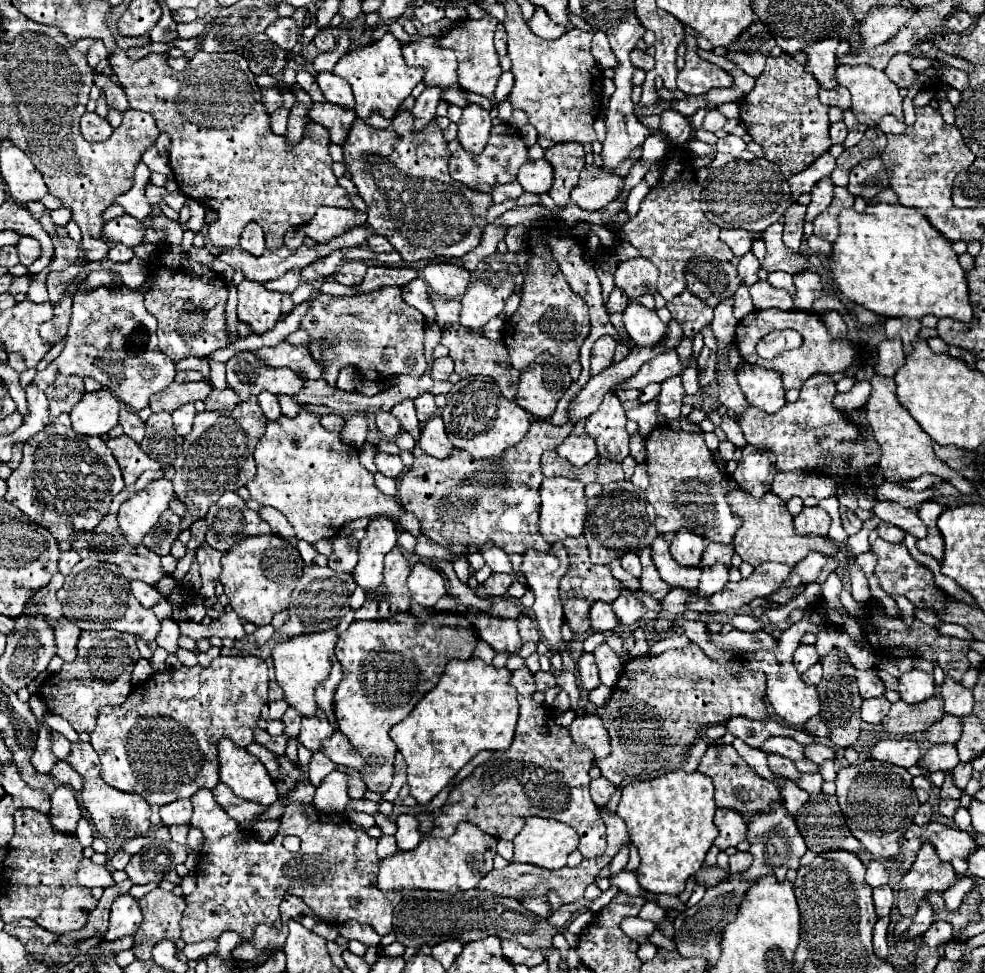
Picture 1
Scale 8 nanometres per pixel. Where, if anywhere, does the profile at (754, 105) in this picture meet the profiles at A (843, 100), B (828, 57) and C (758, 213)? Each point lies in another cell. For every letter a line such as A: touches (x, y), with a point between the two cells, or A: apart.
A: touches (820, 100)
B: touches (812, 75)
C: touches (777, 164)

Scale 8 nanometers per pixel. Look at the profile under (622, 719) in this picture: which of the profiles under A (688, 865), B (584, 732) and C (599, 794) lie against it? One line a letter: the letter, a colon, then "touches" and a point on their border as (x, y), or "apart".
A: touches (650, 776)
B: touches (606, 731)
C: touches (609, 781)

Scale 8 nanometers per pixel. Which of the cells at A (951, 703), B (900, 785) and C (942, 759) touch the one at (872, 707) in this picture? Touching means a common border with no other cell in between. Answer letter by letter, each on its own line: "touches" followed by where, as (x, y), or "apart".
A: apart
B: apart
C: apart

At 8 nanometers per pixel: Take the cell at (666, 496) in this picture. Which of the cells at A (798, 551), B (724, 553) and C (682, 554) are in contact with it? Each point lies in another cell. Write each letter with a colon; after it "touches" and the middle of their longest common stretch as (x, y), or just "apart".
A: touches (733, 512)
B: touches (719, 542)
C: touches (692, 533)

